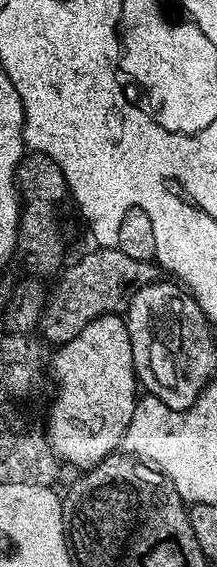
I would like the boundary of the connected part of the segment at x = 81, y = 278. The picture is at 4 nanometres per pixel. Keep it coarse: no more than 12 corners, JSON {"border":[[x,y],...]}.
{"border":[[95,247],[48,290],[37,326],[71,341],[160,280],[154,260]]}

